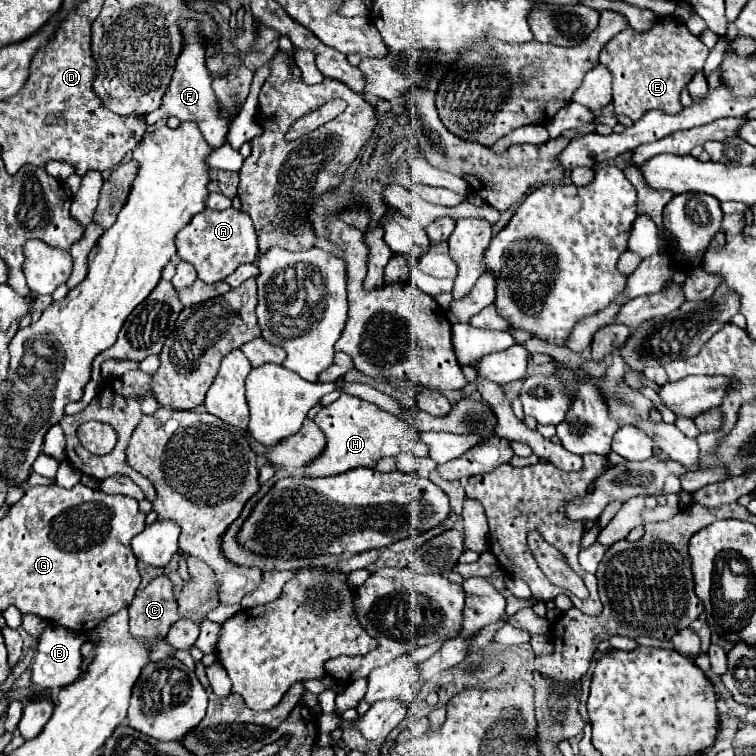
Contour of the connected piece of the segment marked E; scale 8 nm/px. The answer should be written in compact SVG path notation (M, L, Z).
M658 21L650 31L636 33L626 27L608 41L600 53L600 63L614 75L614 111L638 121L650 109L662 109L666 113L678 113L682 109L680 91L688 85L694 71L700 71L708 57L708 47L694 37L686 25L674 21Z

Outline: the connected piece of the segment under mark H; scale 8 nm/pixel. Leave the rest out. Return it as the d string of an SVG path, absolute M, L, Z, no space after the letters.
M342 393L342 397L332 405L322 407L314 417L314 421L326 435L326 447L316 459L304 465L302 469L304 477L328 477L328 475L338 475L356 467L376 467L376 463L382 457L386 455L396 457L400 453L400 439L406 439L406 441L420 439L418 431L410 427L406 421L386 413L374 403L368 403L348 393Z

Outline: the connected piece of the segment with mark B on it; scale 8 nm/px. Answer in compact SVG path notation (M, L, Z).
M48 625L36 647L32 665L32 685L60 689L80 677L82 655L80 645L86 641L84 635L70 633L62 625Z

